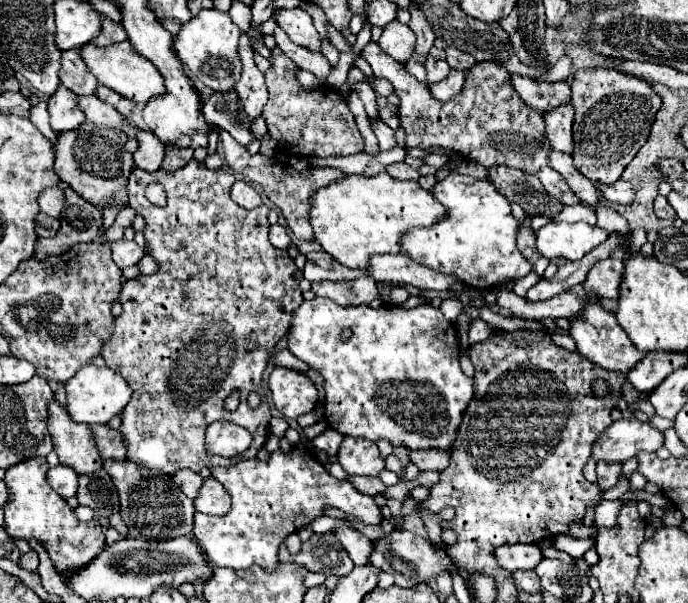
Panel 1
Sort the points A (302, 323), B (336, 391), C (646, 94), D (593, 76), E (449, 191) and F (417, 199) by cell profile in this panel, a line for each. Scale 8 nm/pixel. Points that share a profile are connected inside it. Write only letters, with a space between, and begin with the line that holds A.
A B
C D
E
F

